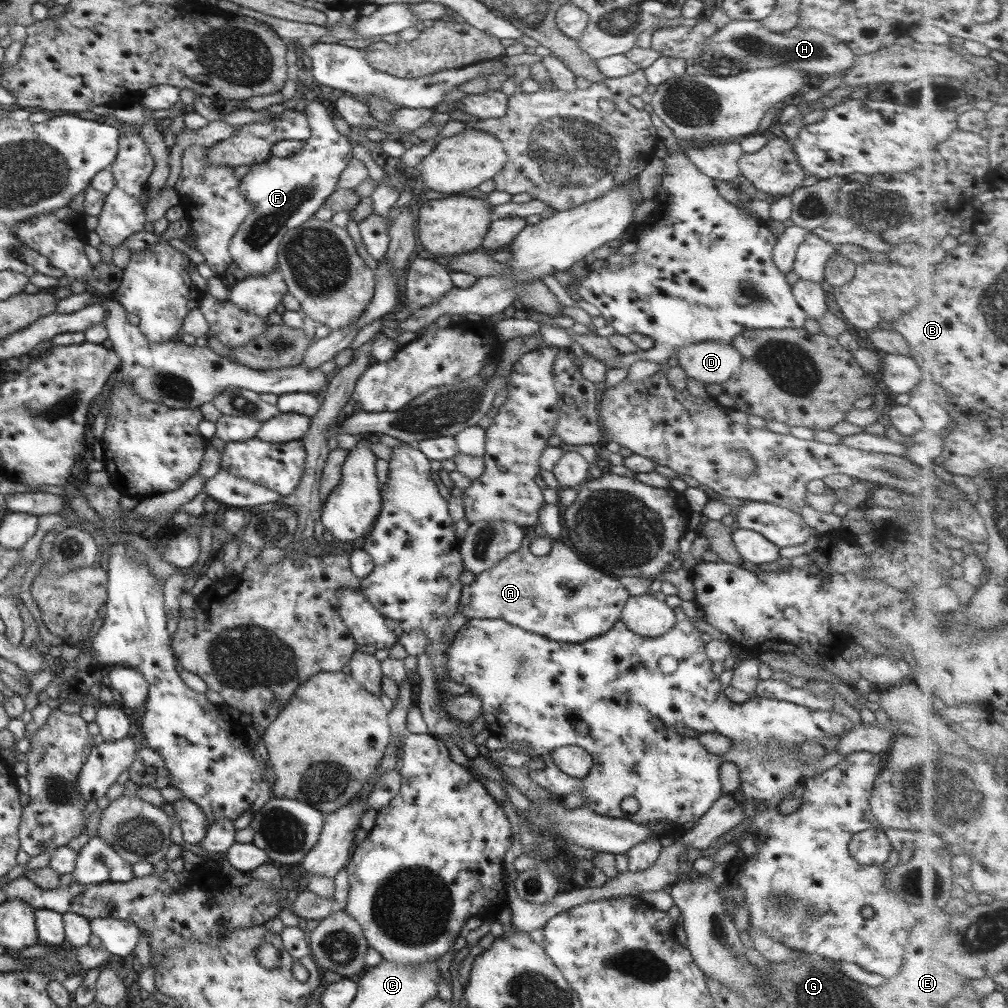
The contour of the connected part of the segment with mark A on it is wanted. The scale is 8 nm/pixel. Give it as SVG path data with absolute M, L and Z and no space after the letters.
M528 531L515 552L507 554L495 567L476 574L470 584L463 584L459 595L459 614L467 616L467 619L501 619L547 640L567 644L578 644L605 634L619 620L623 605L630 596L627 590L615 577L582 561L574 550L561 541L551 539L547 554L533 555L529 552L529 544L534 537Z

